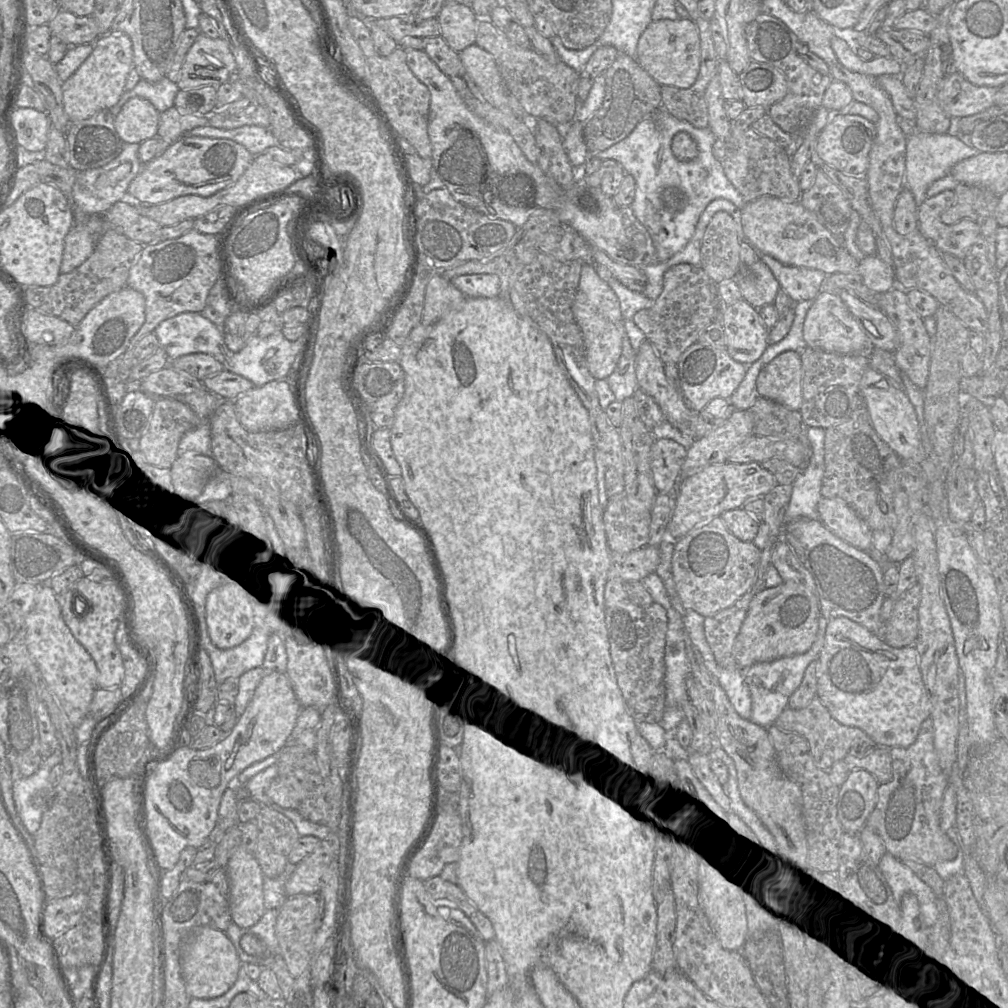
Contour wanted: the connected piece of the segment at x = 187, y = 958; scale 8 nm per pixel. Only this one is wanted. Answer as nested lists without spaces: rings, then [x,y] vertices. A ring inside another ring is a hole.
[[[204,926],[187,938],[182,953],[182,974],[191,998],[213,998],[226,992],[235,983],[242,961],[237,949],[224,931]]]

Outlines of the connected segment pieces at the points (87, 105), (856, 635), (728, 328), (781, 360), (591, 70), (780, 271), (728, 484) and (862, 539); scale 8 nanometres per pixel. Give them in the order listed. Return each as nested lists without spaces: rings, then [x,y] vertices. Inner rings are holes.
[[[106,33],[97,38],[93,50],[81,66],[62,83],[63,107],[70,122],[87,119],[116,105],[122,94],[134,88],[141,77],[134,69],[130,37],[124,33]]]
[[[845,617],[830,619],[824,645],[817,659],[817,699],[839,723],[863,730],[879,747],[908,747],[918,738],[923,722],[930,718],[932,698],[920,670],[914,646],[894,648],[861,624]]]
[[[743,299],[731,306],[724,306],[716,322],[723,325],[725,348],[739,363],[754,363],[769,346],[769,329],[763,324],[759,309]]]
[[[786,351],[762,369],[756,380],[756,387],[760,398],[770,399],[799,411],[803,402],[802,382],[800,353]]]
[[[613,46],[599,48],[589,59],[586,66],[579,72],[580,83],[577,99],[580,104],[587,97],[594,80],[605,73],[619,55],[618,50]]]
[[[758,253],[758,258],[769,267],[779,282],[780,290],[793,303],[813,301],[822,292],[821,285],[829,276],[821,270],[781,264],[772,257],[764,254]]]
[[[723,463],[708,466],[691,476],[683,477],[673,494],[675,507],[666,533],[672,539],[681,539],[691,530],[727,511],[741,508],[750,499],[762,498],[778,485],[772,473],[760,463]]]
[[[822,498],[817,510],[818,520],[835,536],[859,550],[871,549],[873,531],[846,502]]]

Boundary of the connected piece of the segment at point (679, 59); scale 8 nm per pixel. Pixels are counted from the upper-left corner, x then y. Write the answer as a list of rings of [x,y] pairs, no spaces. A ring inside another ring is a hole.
[[[690,18],[663,19],[651,22],[638,38],[635,58],[640,66],[661,86],[689,88],[699,73],[700,32]]]

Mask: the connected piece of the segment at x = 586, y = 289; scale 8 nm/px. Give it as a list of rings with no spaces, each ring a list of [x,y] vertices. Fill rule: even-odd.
[[[584,263],[572,309],[584,337],[588,370],[596,380],[606,380],[621,357],[626,330],[620,301],[611,286],[598,274],[596,263]]]

